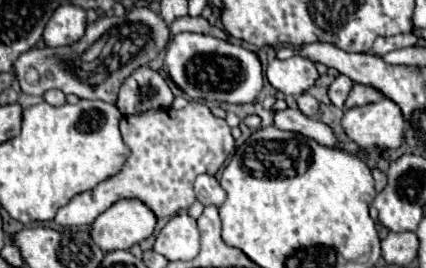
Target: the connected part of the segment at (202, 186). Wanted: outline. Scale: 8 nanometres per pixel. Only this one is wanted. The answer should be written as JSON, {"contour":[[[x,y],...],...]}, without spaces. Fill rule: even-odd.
{"contour":[[[198,175],[194,181],[194,191],[196,191],[196,199],[202,205],[216,205],[220,207],[226,201],[226,191],[220,187],[220,183],[216,181],[214,175]]]}

